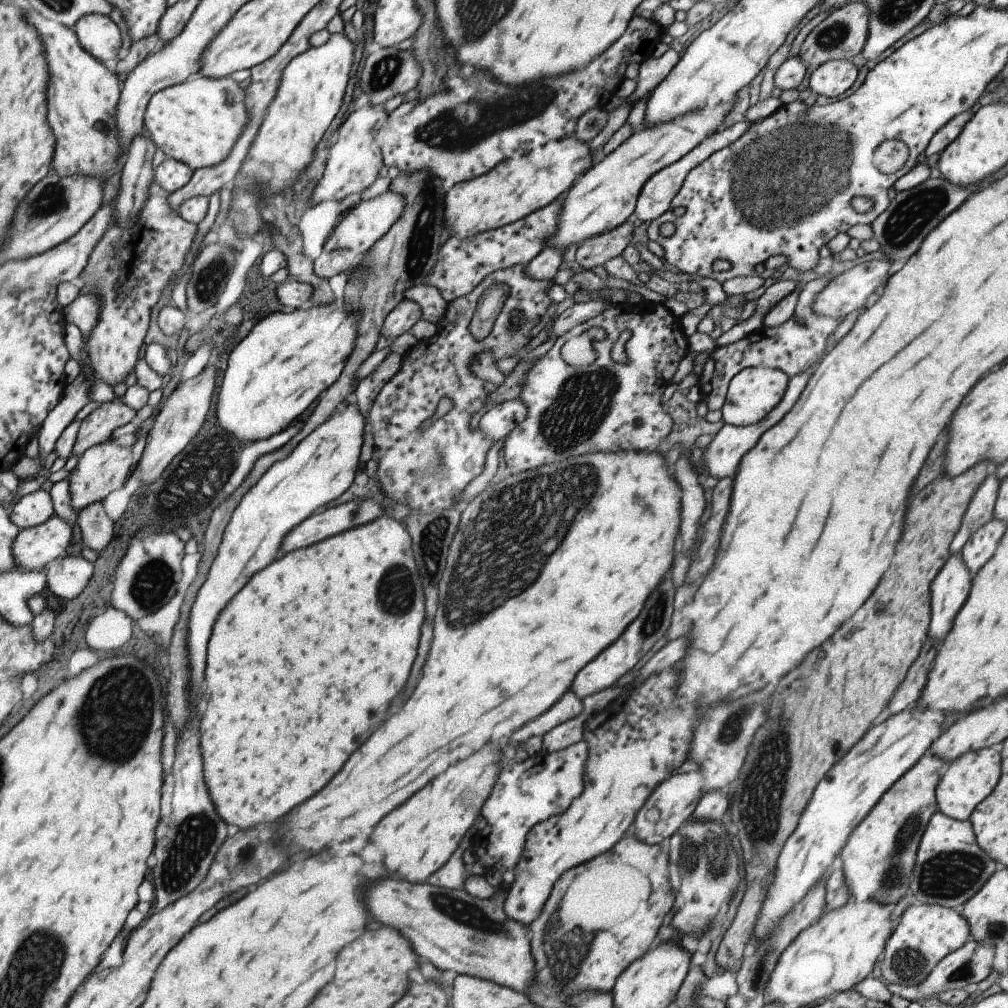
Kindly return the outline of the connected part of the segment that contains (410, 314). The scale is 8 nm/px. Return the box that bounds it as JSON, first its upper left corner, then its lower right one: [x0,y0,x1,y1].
[380,299,421,337]

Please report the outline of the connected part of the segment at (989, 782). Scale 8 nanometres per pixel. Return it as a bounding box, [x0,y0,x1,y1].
[934,746,1000,821]

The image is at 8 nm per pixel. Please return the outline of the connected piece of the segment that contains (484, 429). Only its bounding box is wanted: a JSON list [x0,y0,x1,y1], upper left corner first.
[479,397,526,442]

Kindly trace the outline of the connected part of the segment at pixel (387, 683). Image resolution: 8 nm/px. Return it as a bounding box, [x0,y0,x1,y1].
[198,517,423,828]

